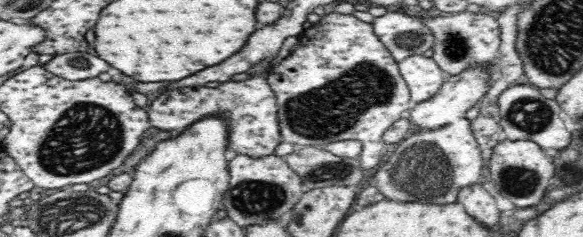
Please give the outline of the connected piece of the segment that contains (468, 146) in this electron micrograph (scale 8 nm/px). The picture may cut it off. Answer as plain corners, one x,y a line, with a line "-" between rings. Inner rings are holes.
459,118
450,125
411,132
391,148
390,154
370,180
370,184
392,201
418,203
452,203
458,191
468,185
481,183
484,156
470,128
471,121
-
416,197
416,199
414,199

